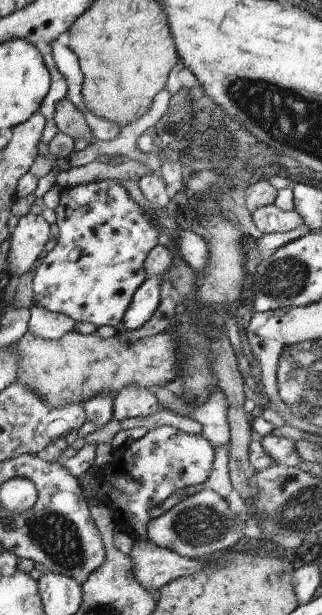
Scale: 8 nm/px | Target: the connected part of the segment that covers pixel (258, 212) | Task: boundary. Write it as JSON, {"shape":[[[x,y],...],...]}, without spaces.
{"shape":[[[274,203],[255,209],[251,214],[256,228],[263,234],[286,233],[304,225],[303,216],[298,212],[283,212]]]}

